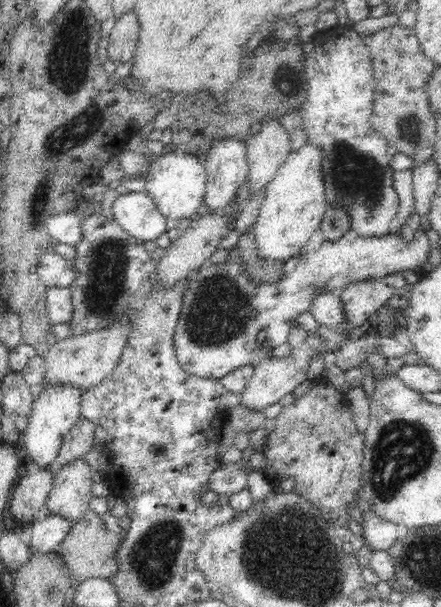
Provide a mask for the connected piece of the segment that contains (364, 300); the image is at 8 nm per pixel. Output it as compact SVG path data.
M360 280L348 284L339 291L342 310L349 328L358 328L367 322L370 315L380 310L394 294L394 288L386 283Z

